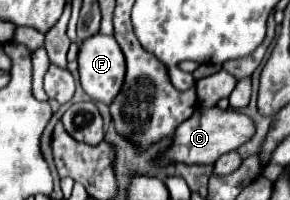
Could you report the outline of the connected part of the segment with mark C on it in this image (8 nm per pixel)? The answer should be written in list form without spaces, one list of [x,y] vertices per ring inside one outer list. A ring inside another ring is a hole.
[[[201,107],[197,109],[185,123],[177,127],[177,133],[173,137],[173,147],[165,155],[163,163],[215,163],[221,155],[231,153],[239,149],[243,143],[247,143],[255,135],[255,123],[249,115],[241,111],[221,111],[219,107]]]

